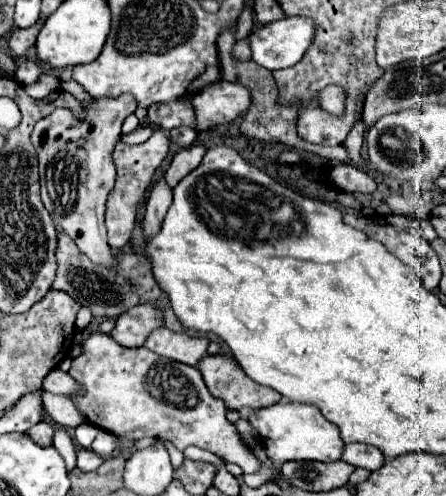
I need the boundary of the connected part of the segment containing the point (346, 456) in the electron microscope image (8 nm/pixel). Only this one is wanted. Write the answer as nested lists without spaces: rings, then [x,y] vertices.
[[[351,444],[351,446],[345,446],[343,454],[341,454],[341,460],[343,462],[349,462],[351,466],[361,466],[361,468],[367,468],[367,470],[377,470],[383,466],[385,458],[383,458],[383,452],[381,450],[375,450],[375,446],[367,446],[367,444]]]

